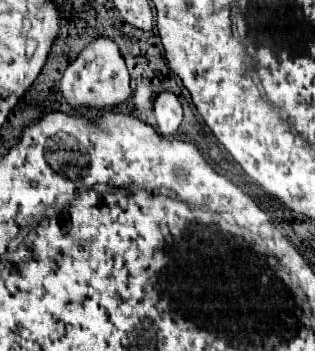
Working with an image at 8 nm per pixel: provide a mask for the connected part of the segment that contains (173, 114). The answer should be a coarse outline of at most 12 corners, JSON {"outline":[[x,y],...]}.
{"outline":[[170,91],[154,99],[158,129],[164,137],[182,121],[182,105]]}

